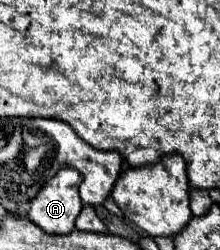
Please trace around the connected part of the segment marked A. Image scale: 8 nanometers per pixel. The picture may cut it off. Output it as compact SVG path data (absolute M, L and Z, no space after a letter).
M62 168L30 202L28 218L32 224L48 234L70 234L74 222L82 210L78 196L80 172L74 168Z

